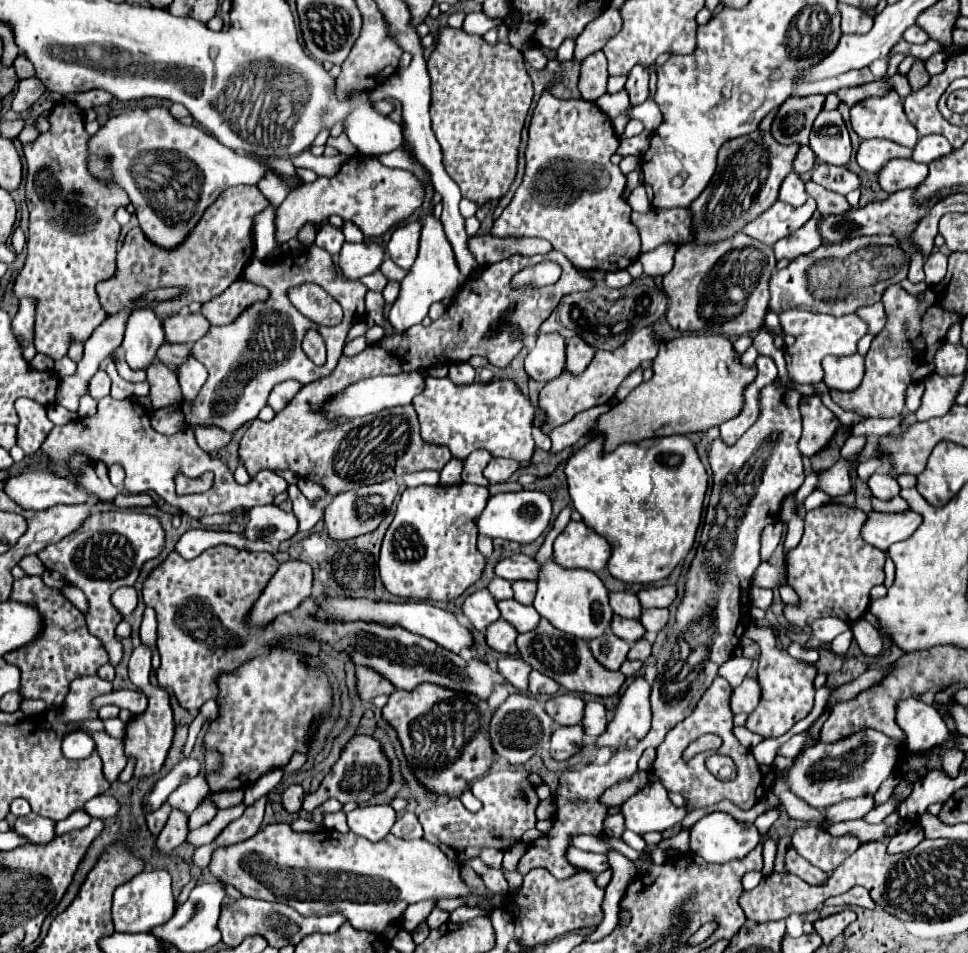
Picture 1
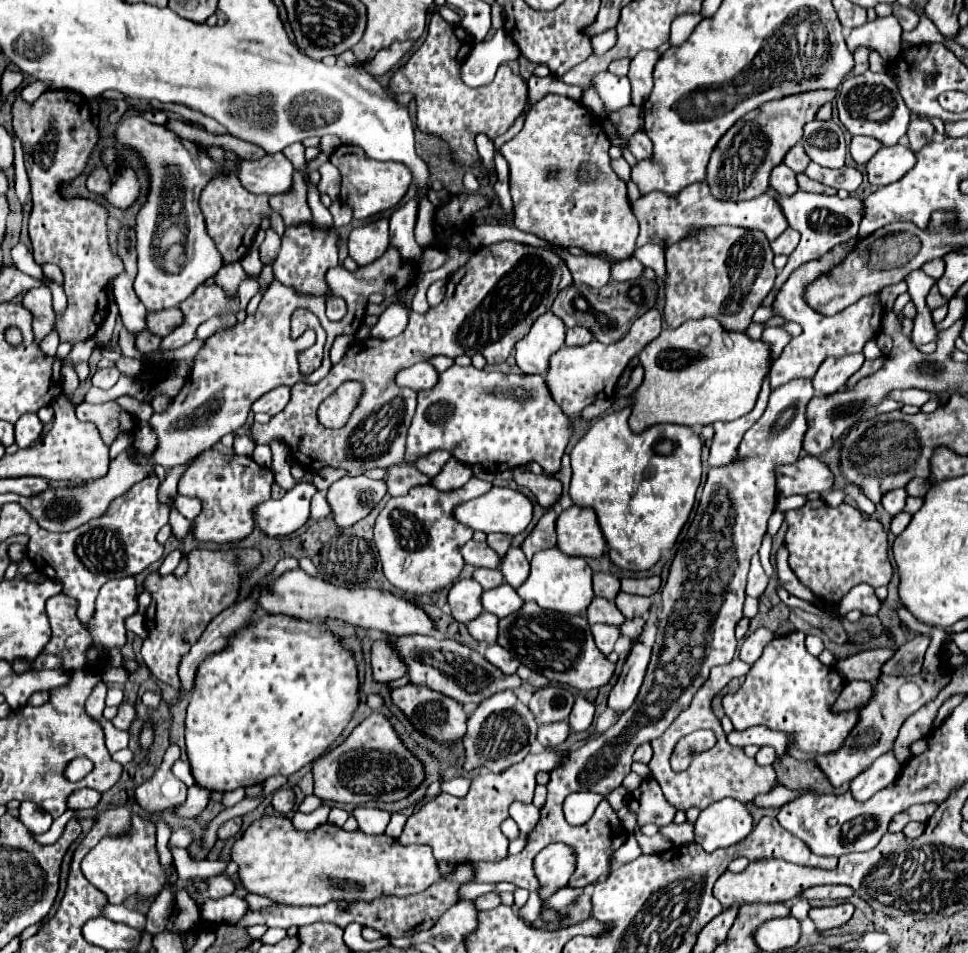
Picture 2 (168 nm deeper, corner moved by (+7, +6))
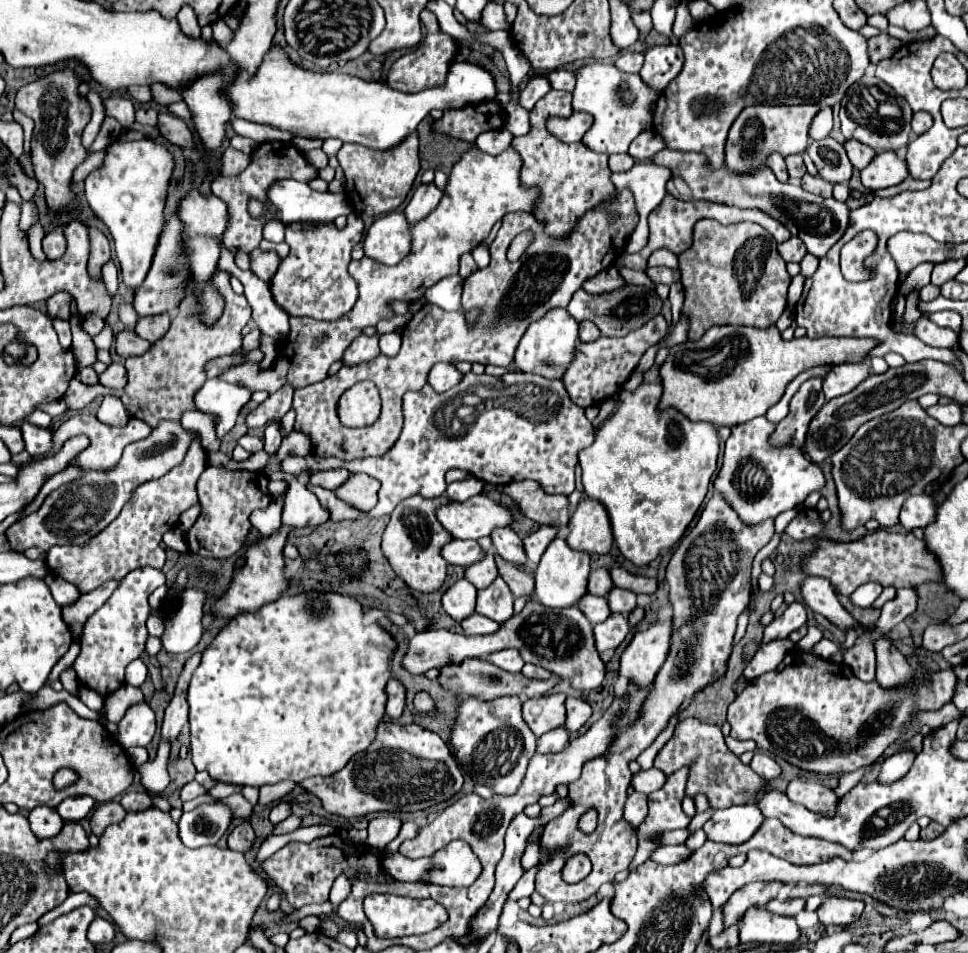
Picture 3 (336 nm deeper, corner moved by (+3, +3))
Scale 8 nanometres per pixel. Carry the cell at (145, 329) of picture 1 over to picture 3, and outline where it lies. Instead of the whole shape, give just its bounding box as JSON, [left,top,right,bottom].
[85,140,175,290]

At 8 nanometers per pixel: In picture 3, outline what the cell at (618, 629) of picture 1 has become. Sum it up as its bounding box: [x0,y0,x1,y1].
[577,596,611,624]

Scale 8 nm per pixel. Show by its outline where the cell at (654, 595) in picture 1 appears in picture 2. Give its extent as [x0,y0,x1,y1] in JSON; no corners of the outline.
[621,577,661,597]

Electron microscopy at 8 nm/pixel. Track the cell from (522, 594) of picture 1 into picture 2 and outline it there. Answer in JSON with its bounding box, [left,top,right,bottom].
[501,547,529,589]

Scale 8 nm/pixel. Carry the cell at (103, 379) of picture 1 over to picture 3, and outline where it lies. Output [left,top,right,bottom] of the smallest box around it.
[99,362,127,392]

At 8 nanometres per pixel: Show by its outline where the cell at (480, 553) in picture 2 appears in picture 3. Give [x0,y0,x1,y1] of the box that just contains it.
[441,538,485,566]

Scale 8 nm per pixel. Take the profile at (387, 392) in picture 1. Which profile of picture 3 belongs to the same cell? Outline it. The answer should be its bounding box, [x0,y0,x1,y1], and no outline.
[429,362,463,392]

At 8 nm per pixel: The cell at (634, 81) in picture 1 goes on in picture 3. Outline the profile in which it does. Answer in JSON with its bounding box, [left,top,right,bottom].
[641,44,683,90]

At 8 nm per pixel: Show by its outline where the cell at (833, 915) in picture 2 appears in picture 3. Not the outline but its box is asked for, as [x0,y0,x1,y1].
[817,896,865,926]

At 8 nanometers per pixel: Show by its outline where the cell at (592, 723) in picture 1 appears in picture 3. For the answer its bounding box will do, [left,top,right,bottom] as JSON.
[565,696,591,732]

